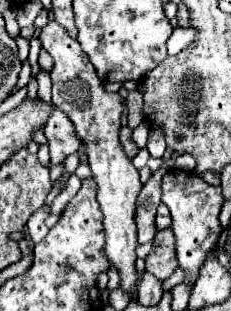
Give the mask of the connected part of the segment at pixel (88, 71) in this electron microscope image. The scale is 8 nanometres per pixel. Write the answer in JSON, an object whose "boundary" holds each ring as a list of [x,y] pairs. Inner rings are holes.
{"boundary":[[[50,18],[48,26],[40,34],[42,46],[54,60],[54,70],[50,72],[52,78],[52,104],[60,108],[76,126],[78,136],[86,144],[88,166],[92,170],[92,178],[98,184],[98,202],[104,214],[104,230],[106,230],[106,258],[112,266],[120,272],[120,288],[132,294],[136,286],[136,222],[134,222],[134,208],[136,196],[142,188],[138,180],[138,170],[134,168],[132,160],[126,156],[118,132],[120,132],[120,116],[124,112],[124,100],[120,94],[108,94],[104,90],[104,82],[98,78],[94,66],[90,64],[88,56],[82,52],[78,40],[72,40],[68,32]]]}

